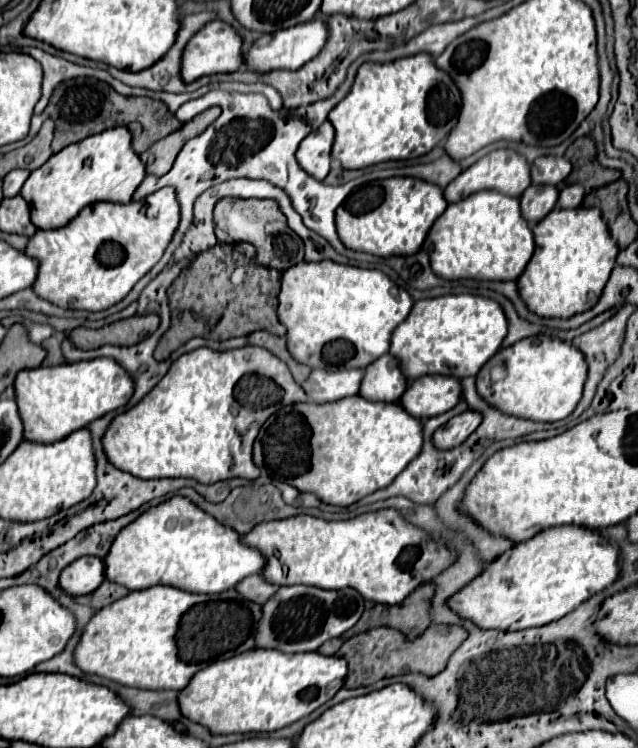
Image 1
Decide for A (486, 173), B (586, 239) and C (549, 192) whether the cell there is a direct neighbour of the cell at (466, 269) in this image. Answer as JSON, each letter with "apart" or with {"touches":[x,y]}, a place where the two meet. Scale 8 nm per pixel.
{"A":{"touches":[482,190]},"B":{"touches":[531,255]},"C":{"touches":[521,214]}}

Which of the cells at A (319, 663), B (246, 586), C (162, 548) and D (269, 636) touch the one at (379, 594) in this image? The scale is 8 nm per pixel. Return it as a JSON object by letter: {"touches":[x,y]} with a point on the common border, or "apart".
{"A":"apart","B":{"touches":[268,582]},"C":{"touches":[257,550]},"D":{"touches":[326,588]}}

